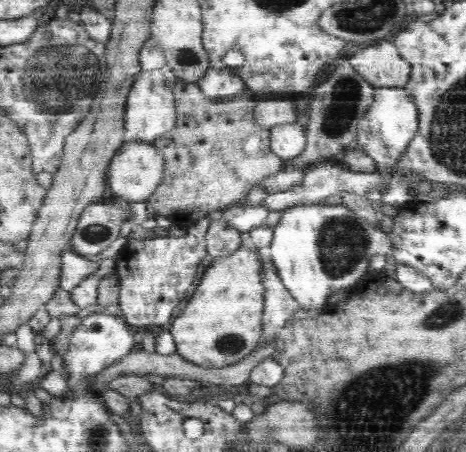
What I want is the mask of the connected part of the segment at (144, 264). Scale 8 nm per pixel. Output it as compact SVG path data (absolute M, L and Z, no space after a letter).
M202 218L197 223L185 226L184 236L168 236L164 232L155 238L128 240L116 258L116 269L119 277L119 301L125 316L124 321L133 329L138 330L149 325L159 324L169 326L174 315L173 311L185 293L189 291L199 263L207 255L206 233L211 219Z

